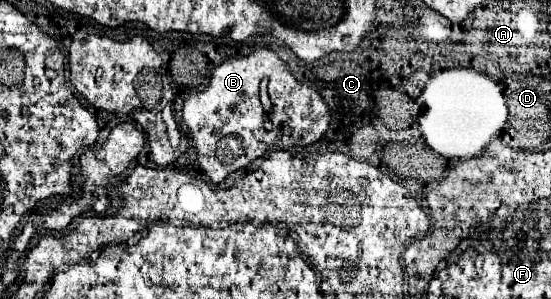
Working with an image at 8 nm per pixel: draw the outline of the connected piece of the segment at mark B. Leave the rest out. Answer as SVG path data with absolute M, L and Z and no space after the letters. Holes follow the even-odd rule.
M268 48L257 49L247 56L241 56L241 59L229 59L215 65L209 85L185 99L183 119L195 143L199 165L213 183L221 183L237 169L245 169L274 145L280 148L312 145L321 139L331 123L329 107L323 103L319 93L303 84L299 90L299 82L291 75L287 64ZM262 77L269 79L269 97L273 103L269 113L269 119L273 121L273 129L270 130L263 129L265 113L259 101Z

